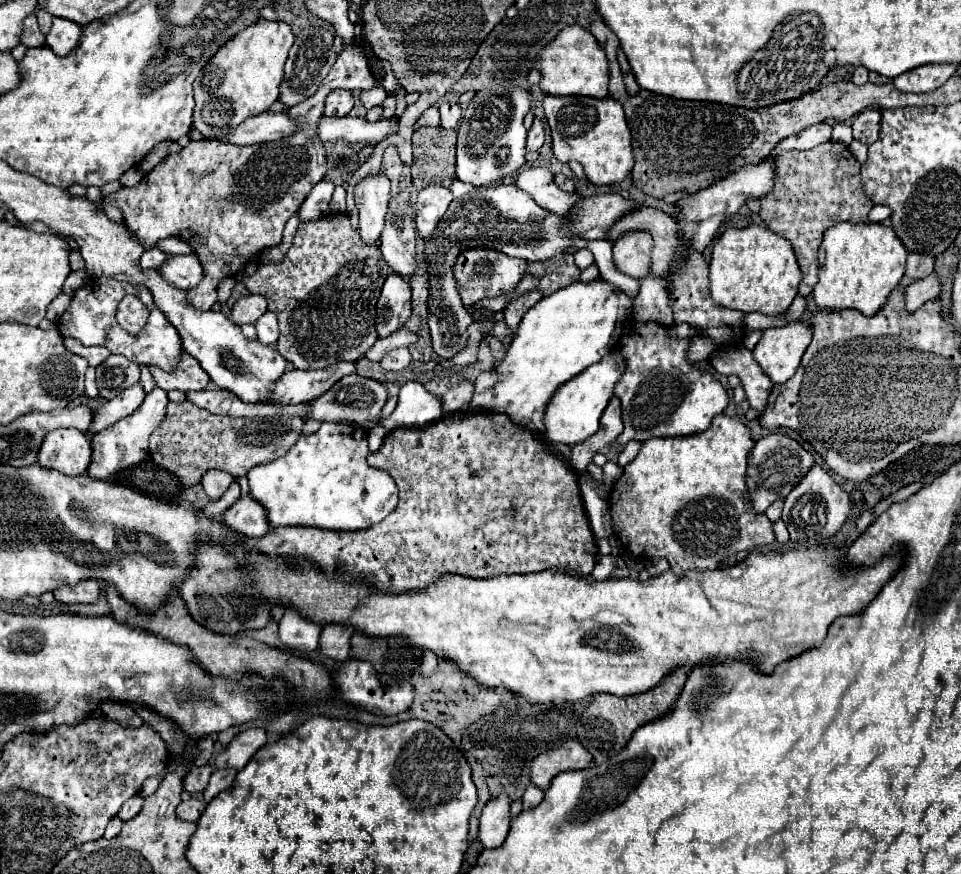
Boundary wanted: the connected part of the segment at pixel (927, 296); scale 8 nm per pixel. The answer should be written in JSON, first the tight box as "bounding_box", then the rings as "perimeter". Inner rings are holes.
{"bounding_box":[906,273,940,311],"perimeter":[[[936,273],[914,281],[912,285],[906,287],[906,309],[916,311],[920,309],[926,301],[936,299],[940,295],[940,279]]]}

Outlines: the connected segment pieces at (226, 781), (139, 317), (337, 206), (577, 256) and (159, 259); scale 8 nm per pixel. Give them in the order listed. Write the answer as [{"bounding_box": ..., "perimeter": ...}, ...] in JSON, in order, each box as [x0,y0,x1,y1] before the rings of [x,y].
[{"bounding_box":[204,769,236,803],"perimeter":[[[216,769],[212,773],[212,777],[210,777],[208,787],[204,789],[204,801],[210,803],[220,791],[228,789],[234,783],[234,777],[236,777],[236,771],[234,769]]]},{"bounding_box":[118,295,148,335],"perimeter":[[[126,295],[118,305],[118,323],[128,333],[136,335],[146,325],[148,320],[148,309],[136,295]]]},{"bounding_box":[330,187,346,213],"perimeter":[[[336,187],[334,197],[330,201],[330,213],[344,213],[346,211],[346,189]]]},{"bounding_box":[574,249,594,269],"perimeter":[[[580,249],[578,253],[574,253],[574,263],[578,269],[586,269],[594,263],[594,255],[588,249]]]},{"bounding_box":[140,247,170,269],"perimeter":[[[152,247],[152,249],[148,249],[148,251],[144,253],[144,257],[140,259],[140,265],[142,265],[144,269],[150,269],[150,267],[162,267],[168,259],[170,259],[168,253],[160,251],[158,247]]]}]

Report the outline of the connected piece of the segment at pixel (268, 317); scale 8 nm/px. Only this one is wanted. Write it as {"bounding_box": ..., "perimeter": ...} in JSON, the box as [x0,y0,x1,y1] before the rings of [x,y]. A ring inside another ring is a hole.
{"bounding_box":[256,311,278,345],"perimeter":[[[266,311],[256,323],[256,335],[260,343],[272,345],[278,339],[278,321],[276,321],[276,313],[274,311]]]}

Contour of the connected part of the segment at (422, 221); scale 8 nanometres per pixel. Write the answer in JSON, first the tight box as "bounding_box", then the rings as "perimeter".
{"bounding_box":[416,185,452,237],"perimeter":[[[430,185],[418,193],[416,199],[416,227],[420,237],[430,237],[432,229],[438,225],[440,217],[446,213],[452,201],[452,193],[446,187]]]}

